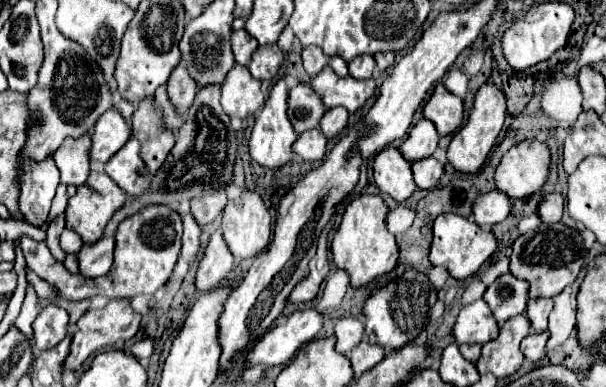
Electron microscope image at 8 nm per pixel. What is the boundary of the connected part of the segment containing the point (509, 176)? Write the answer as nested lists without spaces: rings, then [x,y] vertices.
[[[526,139],[502,155],[494,171],[496,189],[504,191],[510,199],[528,197],[544,187],[548,165],[548,147],[538,139]]]

